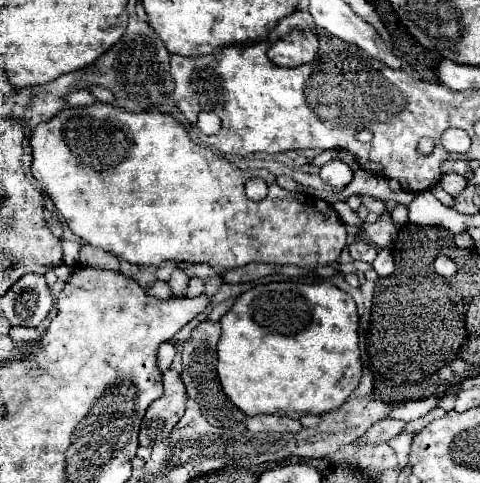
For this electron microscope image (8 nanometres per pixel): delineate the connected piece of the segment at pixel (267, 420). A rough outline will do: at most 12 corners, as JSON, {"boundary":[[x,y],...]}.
{"boundary":[[278,414],[246,416],[250,432],[298,432],[298,420]]}

